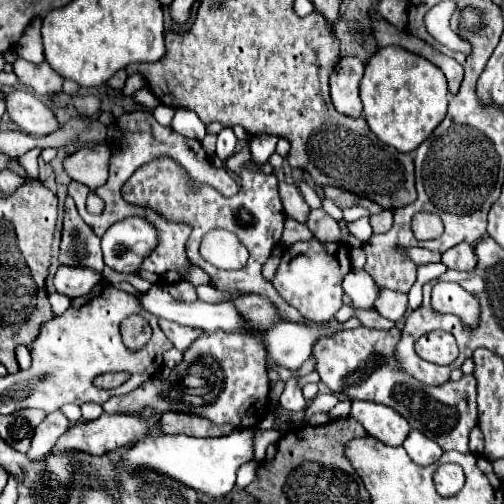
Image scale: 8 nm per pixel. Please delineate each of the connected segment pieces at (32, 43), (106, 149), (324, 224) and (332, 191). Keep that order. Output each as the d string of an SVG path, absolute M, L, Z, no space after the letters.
M40 18L32 20L32 24L26 28L24 36L16 44L16 52L20 58L40 64L44 62L44 52L42 52L42 40L40 40Z
M102 142L102 144L82 148L70 154L64 160L64 170L70 174L70 178L90 188L98 188L108 178L108 160L110 158L112 158L112 148L110 144Z
M310 210L306 226L320 242L340 242L338 222L332 220L324 210Z
M324 186L324 196L330 198L332 202L336 202L338 208L352 208L352 206L362 206L366 210L370 210L370 214L380 214L382 208L374 202L370 202L368 198L360 198L348 190L342 190L342 188L334 188L334 186Z

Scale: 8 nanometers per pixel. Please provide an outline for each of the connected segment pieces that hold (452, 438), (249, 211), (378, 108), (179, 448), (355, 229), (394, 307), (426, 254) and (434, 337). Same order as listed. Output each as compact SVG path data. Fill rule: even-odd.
M360 326L354 330L342 330L334 338L318 340L314 356L318 358L316 370L320 380L334 394L344 392L352 400L372 400L398 410L398 414L402 414L414 430L420 430L438 442L442 450L468 452L470 430L478 424L476 378L464 376L458 382L444 384L444 388L422 386L404 372L396 370L392 354L398 340L400 330L396 326L390 330L370 330Z
M242 150L242 152L232 155L226 160L227 166L231 171L240 176L240 192L232 198L220 198L214 188L210 186L200 186L194 188L188 172L184 172L184 168L180 168L180 164L176 164L176 160L160 156L154 158L152 162L140 166L132 178L124 184L122 188L122 196L124 200L136 204L136 206L148 206L154 208L170 218L188 222L192 226L192 236L186 244L188 250L188 258L192 260L192 264L200 266L204 272L208 272L214 280L214 286L220 290L240 290L240 292L250 292L250 294L262 294L268 296L278 308L284 320L292 320L292 322L304 322L302 314L292 308L290 304L286 304L280 294L272 288L270 282L266 282L262 278L262 266L264 262L270 258L272 248L280 242L282 236L282 226L284 226L284 208L278 196L278 180L274 176L266 176L260 172L248 171L244 168L247 162L254 162L250 156L250 150ZM214 228L222 228L222 230L230 230L238 236L238 240L246 246L246 250L250 252L248 262L240 268L240 270L220 270L216 266L206 264L206 260L202 256L198 256L198 248L200 248L200 240L208 230Z
M388 46L380 48L368 60L360 82L360 98L364 104L364 118L380 142L398 152L412 152L444 120L448 108L448 84L442 70L430 60L400 46Z
M236 428L220 438L192 438L192 436L150 436L124 454L124 464L130 470L156 470L178 482L214 498L226 496L236 484L236 470L254 460L254 428Z
M363 217L354 222L347 222L347 226L350 233L361 242L365 242L372 235L372 227L369 218Z
M384 288L384 292L380 292L380 296L376 300L376 310L384 318L394 320L394 322L404 316L406 306L408 306L408 296L394 292L394 290L388 290L388 288Z
M412 247L405 250L406 256L412 258L416 264L428 264L428 262L440 262L441 254L421 247Z
M434 330L416 342L416 352L430 362L448 365L458 358L458 344L452 334Z

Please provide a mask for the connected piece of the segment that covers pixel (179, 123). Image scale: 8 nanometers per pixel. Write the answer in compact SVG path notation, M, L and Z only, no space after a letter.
M178 108L174 118L172 118L172 124L170 128L176 132L176 134L182 134L186 138L194 138L194 140L204 140L204 136L208 134L206 132L206 124L190 110L184 110L184 108Z

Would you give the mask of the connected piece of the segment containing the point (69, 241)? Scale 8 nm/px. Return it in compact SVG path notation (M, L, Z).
M66 196L66 202L64 202L64 228L62 228L58 260L60 264L86 266L96 272L104 270L100 238L92 232L92 228L88 228L88 224L84 224L70 196Z

